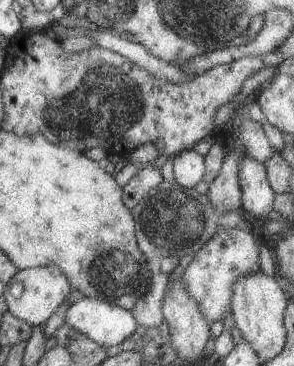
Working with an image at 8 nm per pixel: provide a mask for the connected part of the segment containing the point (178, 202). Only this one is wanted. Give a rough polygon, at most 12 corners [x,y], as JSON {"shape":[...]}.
{"shape":[[160,182],[131,209],[137,246],[157,273],[162,256],[197,252],[220,225],[206,194]]}

